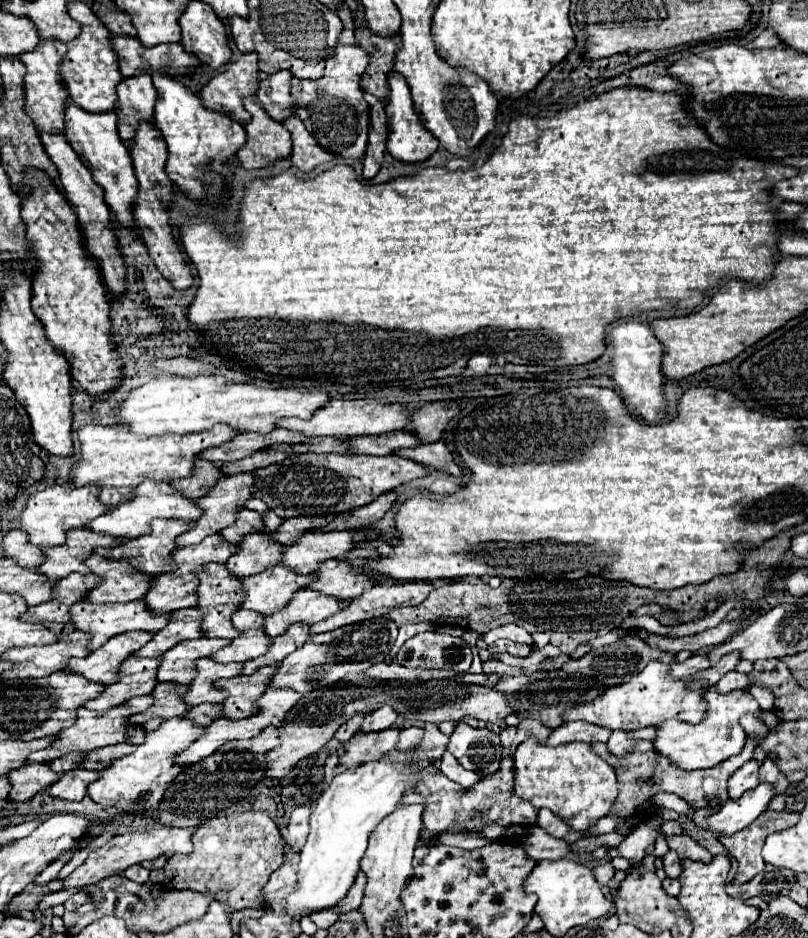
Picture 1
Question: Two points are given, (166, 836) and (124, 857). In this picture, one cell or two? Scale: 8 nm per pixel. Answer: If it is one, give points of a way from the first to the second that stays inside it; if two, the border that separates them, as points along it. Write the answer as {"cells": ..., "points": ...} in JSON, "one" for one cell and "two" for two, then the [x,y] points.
{"cells":"one","points":[[141,844]]}

